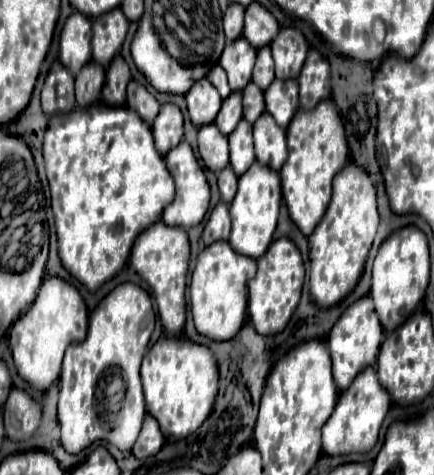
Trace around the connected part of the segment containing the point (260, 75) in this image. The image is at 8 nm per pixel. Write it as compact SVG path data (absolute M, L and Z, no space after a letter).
M263 46L257 50L257 62L255 62L255 68L253 68L253 82L265 90L271 80L275 78L275 72L273 72L273 58L271 58L271 50L269 46Z

